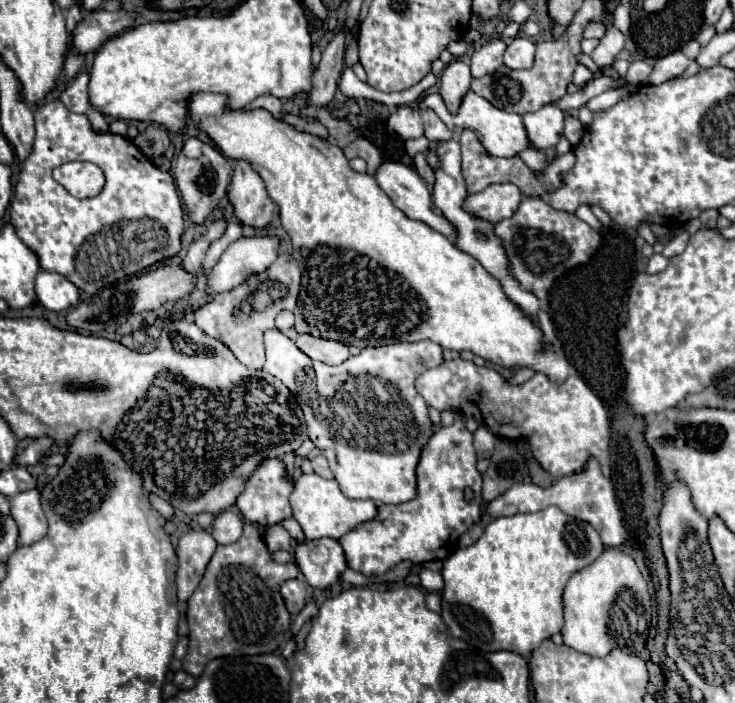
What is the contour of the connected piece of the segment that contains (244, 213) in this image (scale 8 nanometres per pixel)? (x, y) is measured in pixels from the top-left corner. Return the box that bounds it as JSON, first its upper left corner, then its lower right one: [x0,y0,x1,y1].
[228,161,276,229]

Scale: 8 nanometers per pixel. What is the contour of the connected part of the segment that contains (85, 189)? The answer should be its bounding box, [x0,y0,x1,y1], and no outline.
[54,161,106,199]

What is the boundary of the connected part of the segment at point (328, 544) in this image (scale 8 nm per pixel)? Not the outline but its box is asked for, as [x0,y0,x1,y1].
[294,539,348,587]

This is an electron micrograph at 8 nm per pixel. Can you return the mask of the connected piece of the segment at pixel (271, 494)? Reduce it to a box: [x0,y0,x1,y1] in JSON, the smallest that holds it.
[236,457,294,527]

